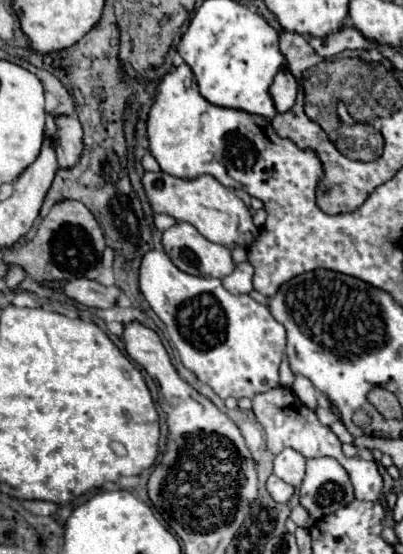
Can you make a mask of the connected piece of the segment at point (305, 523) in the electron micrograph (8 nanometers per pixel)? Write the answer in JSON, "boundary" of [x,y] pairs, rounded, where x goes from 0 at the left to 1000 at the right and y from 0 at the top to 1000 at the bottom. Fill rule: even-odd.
{"boundary":[[[732,913],[722,921],[722,939],[737,946],[737,949],[752,949],[752,953],[767,953],[777,946],[777,935],[767,931],[767,924],[757,924],[757,917],[747,913]]]}

